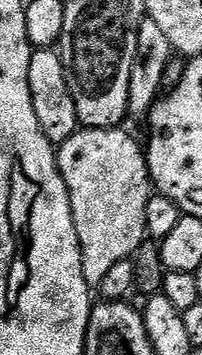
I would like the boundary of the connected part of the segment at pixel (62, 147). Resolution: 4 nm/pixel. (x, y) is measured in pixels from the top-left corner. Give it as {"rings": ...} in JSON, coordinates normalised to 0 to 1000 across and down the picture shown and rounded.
{"rings":[[[426,358],[292,406],[277,462],[347,555],[406,713],[406,769],[441,811],[490,814],[545,755],[584,735],[649,730],[723,676],[743,507],[718,417],[594,358]]]}

